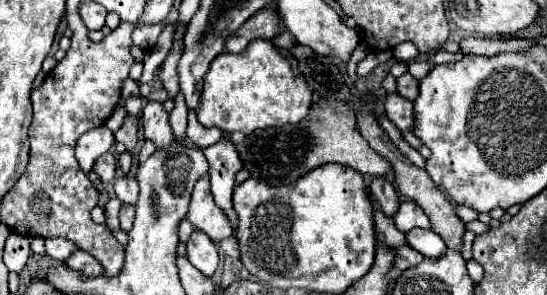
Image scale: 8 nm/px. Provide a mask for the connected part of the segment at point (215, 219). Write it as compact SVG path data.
M202 176L196 182L186 218L198 230L206 232L214 244L220 244L220 240L232 236L232 232L234 232L232 224L230 224L230 220L226 220L222 208L218 208L214 204L214 198L210 196L210 178L208 176Z

